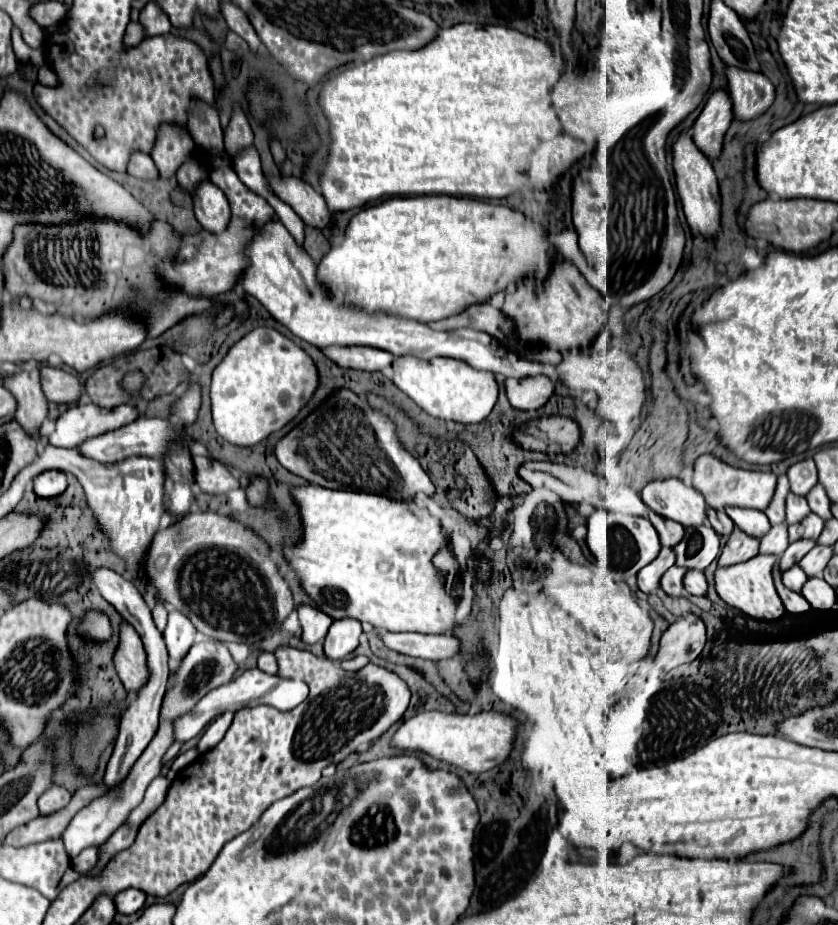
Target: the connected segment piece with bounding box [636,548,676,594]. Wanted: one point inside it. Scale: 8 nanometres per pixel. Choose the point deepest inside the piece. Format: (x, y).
(648, 579)

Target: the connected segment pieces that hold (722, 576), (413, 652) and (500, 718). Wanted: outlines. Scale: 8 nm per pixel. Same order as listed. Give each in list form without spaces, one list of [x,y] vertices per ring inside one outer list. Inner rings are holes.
[[[754,556],[752,560],[744,562],[744,564],[734,564],[730,568],[718,568],[714,574],[714,584],[716,584],[716,592],[718,596],[732,608],[758,618],[758,620],[776,620],[780,618],[786,610],[778,598],[778,592],[774,588],[774,580],[772,580],[772,568],[776,564],[776,556]]]
[[[376,630],[386,648],[396,650],[414,658],[444,660],[452,658],[458,650],[458,640],[450,634],[404,634],[404,632],[386,632]]]
[[[420,712],[406,720],[392,736],[390,746],[398,752],[420,752],[434,760],[446,762],[448,766],[464,772],[486,772],[502,764],[510,750],[516,734],[516,722],[510,716],[498,712],[470,714],[444,714],[444,712]]]

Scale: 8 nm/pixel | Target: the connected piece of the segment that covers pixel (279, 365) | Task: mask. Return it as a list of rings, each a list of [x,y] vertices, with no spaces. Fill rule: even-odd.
[[[256,328],[238,340],[212,372],[210,400],[218,436],[236,446],[254,446],[286,426],[318,384],[312,358],[274,328]]]

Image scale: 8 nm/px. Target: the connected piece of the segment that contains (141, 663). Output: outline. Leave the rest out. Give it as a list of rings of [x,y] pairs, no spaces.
[[[130,624],[122,626],[120,646],[114,656],[114,662],[118,676],[128,692],[128,702],[132,702],[140,692],[140,686],[148,682],[148,658],[140,636]]]

